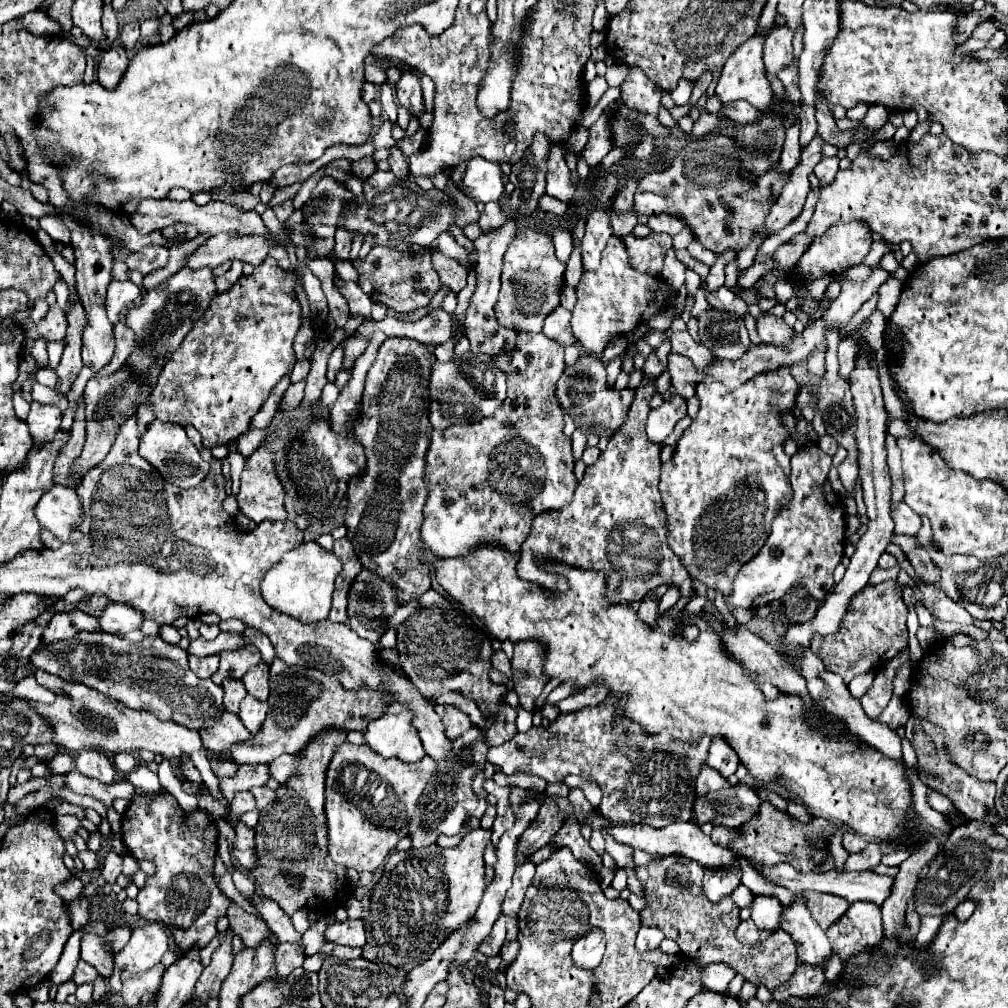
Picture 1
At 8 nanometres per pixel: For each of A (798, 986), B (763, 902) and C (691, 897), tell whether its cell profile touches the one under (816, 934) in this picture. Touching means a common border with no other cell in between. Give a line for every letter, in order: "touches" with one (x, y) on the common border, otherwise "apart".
A: touches (811, 965)
B: touches (780, 917)
C: touches (795, 948)

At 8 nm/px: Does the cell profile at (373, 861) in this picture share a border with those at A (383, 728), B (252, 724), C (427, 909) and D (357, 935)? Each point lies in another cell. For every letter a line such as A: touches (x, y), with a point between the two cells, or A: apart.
A: touches (394, 756)
B: apart
C: touches (386, 860)
D: apart

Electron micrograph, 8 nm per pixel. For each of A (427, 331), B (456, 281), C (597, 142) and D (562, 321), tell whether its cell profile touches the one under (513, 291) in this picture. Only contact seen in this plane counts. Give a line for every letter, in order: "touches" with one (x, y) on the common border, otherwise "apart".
A: apart
B: apart
C: apart
D: touches (546, 317)

